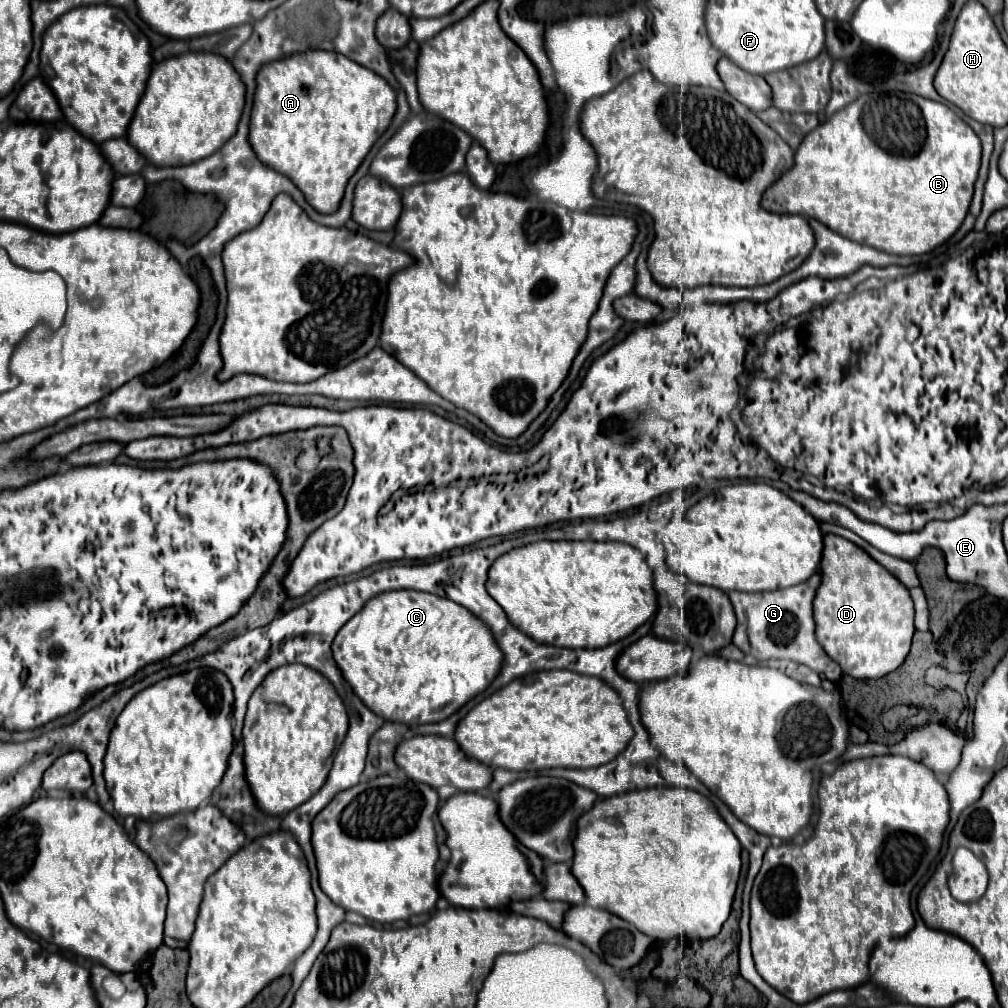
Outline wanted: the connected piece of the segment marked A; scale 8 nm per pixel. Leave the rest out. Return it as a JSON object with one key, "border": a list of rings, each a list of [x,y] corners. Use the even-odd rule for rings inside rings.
{"border":[[[333,51],[297,53],[283,61],[265,63],[255,77],[255,95],[249,121],[249,143],[257,159],[289,177],[305,195],[305,201],[321,213],[333,213],[339,207],[345,185],[379,135],[389,127],[397,103],[395,91],[377,73]]]}

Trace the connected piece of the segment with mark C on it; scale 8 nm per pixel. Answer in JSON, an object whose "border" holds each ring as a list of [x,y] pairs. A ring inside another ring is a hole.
{"border":[[[387,591],[387,593],[381,593],[377,597],[373,597],[369,603],[365,603],[365,607],[337,633],[335,641],[333,641],[333,659],[337,659],[337,665],[341,669],[341,673],[345,675],[345,681],[351,685],[353,693],[363,699],[363,703],[375,713],[379,715],[381,719],[385,721],[397,721],[397,723],[439,723],[443,719],[447,719],[451,713],[455,713],[461,705],[465,705],[471,697],[475,697],[477,693],[485,691],[487,685],[495,679],[495,675],[499,673],[499,667],[501,667],[501,651],[493,639],[493,635],[489,633],[489,629],[475,617],[471,615],[465,607],[449,601],[449,599],[443,599],[443,597],[437,597],[433,593],[419,593],[419,591]]]}

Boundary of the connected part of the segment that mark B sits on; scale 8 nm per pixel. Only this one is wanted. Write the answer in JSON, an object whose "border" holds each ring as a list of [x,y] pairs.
{"border":[[[883,91],[883,95],[881,93],[865,93],[865,95],[857,97],[853,103],[849,103],[847,107],[843,107],[841,111],[827,117],[825,123],[821,123],[809,135],[805,135],[805,139],[801,141],[801,145],[795,151],[795,165],[789,171],[785,171],[763,193],[761,205],[763,205],[763,209],[767,209],[771,213],[795,213],[801,217],[813,217],[813,219],[821,221],[825,227],[829,227],[831,231],[837,231],[839,235],[853,239],[855,243],[865,243],[869,247],[877,247],[879,251],[885,251],[891,255],[921,255],[921,253],[929,253],[937,245],[945,243],[963,223],[963,219],[969,211],[971,197],[973,197],[973,183],[977,179],[979,163],[981,163],[979,137],[947,105],[913,95],[913,93],[903,93],[903,91]]]}

